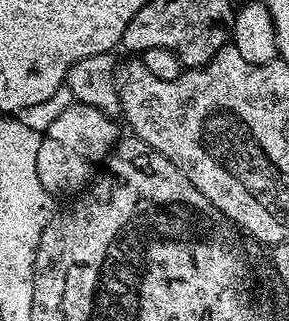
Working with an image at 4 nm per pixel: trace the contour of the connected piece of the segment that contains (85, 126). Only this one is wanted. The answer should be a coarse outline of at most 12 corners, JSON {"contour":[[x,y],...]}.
{"contour":[[75,102],[43,134],[50,196],[79,194],[120,137],[99,106]]}

